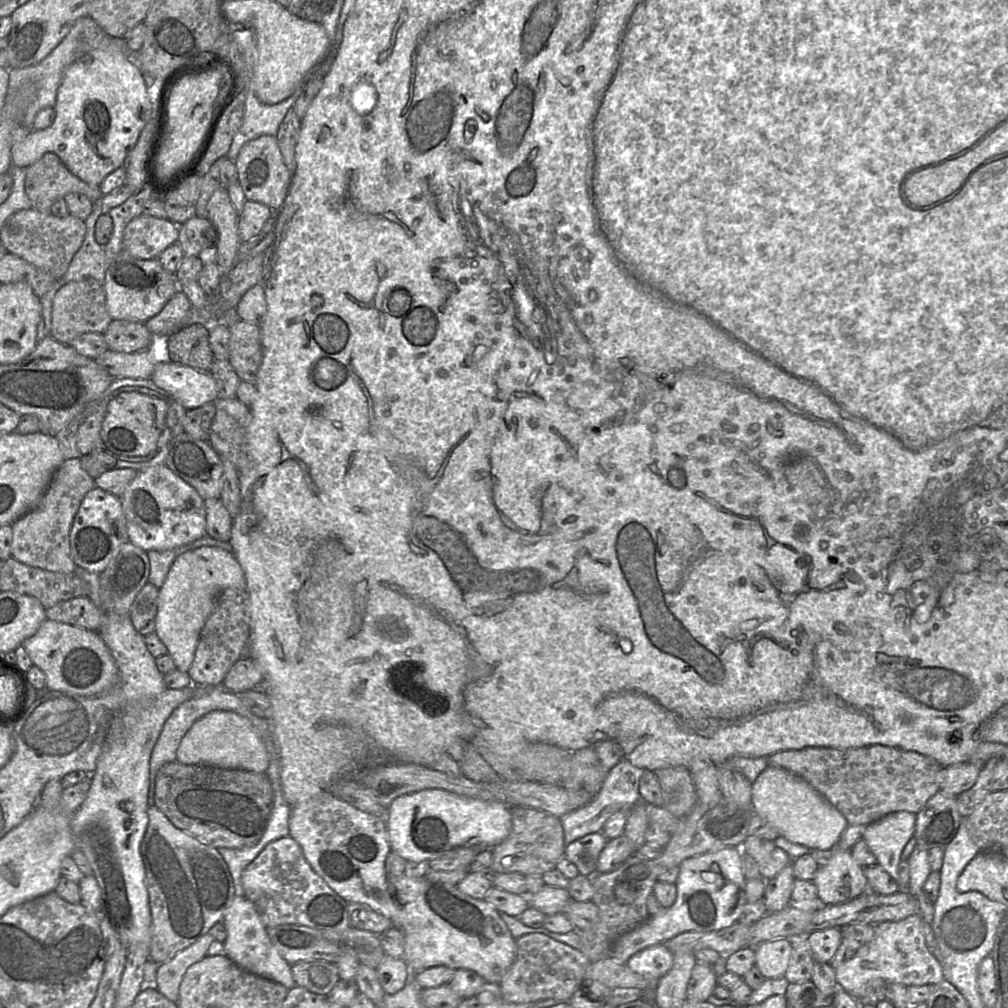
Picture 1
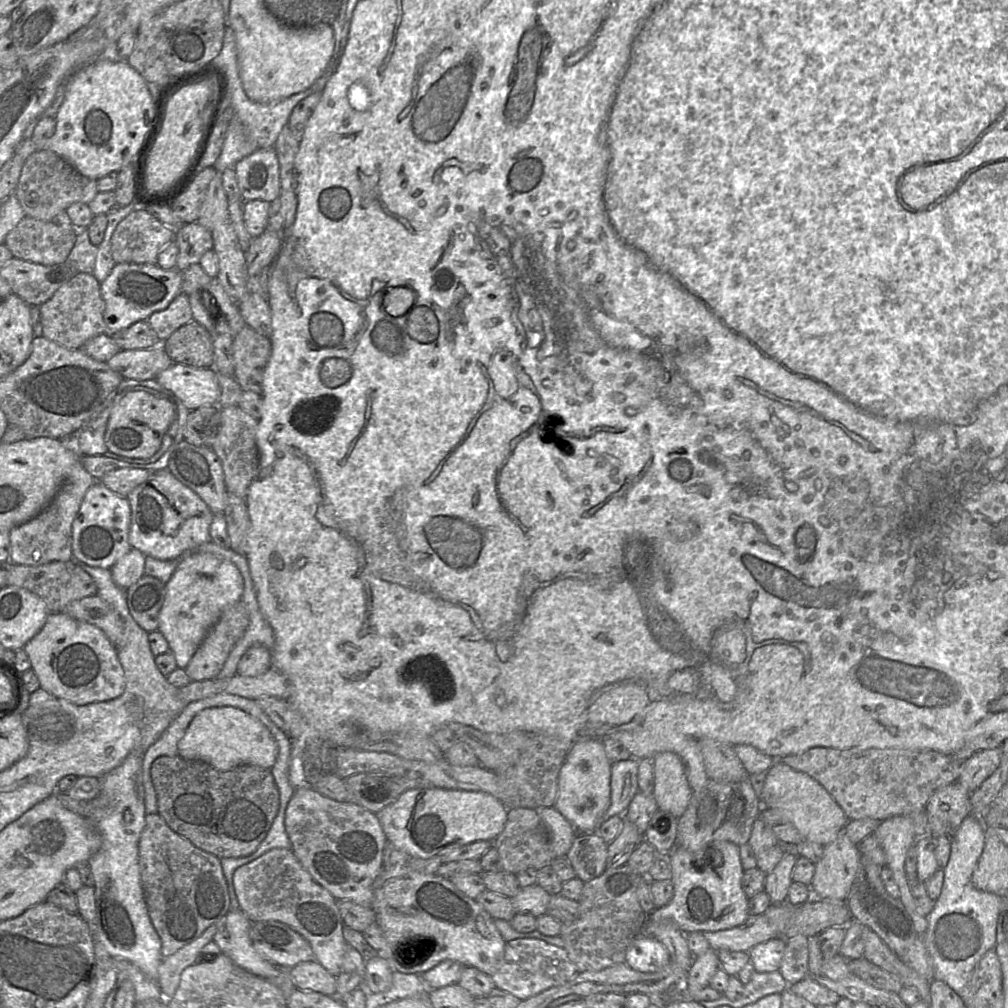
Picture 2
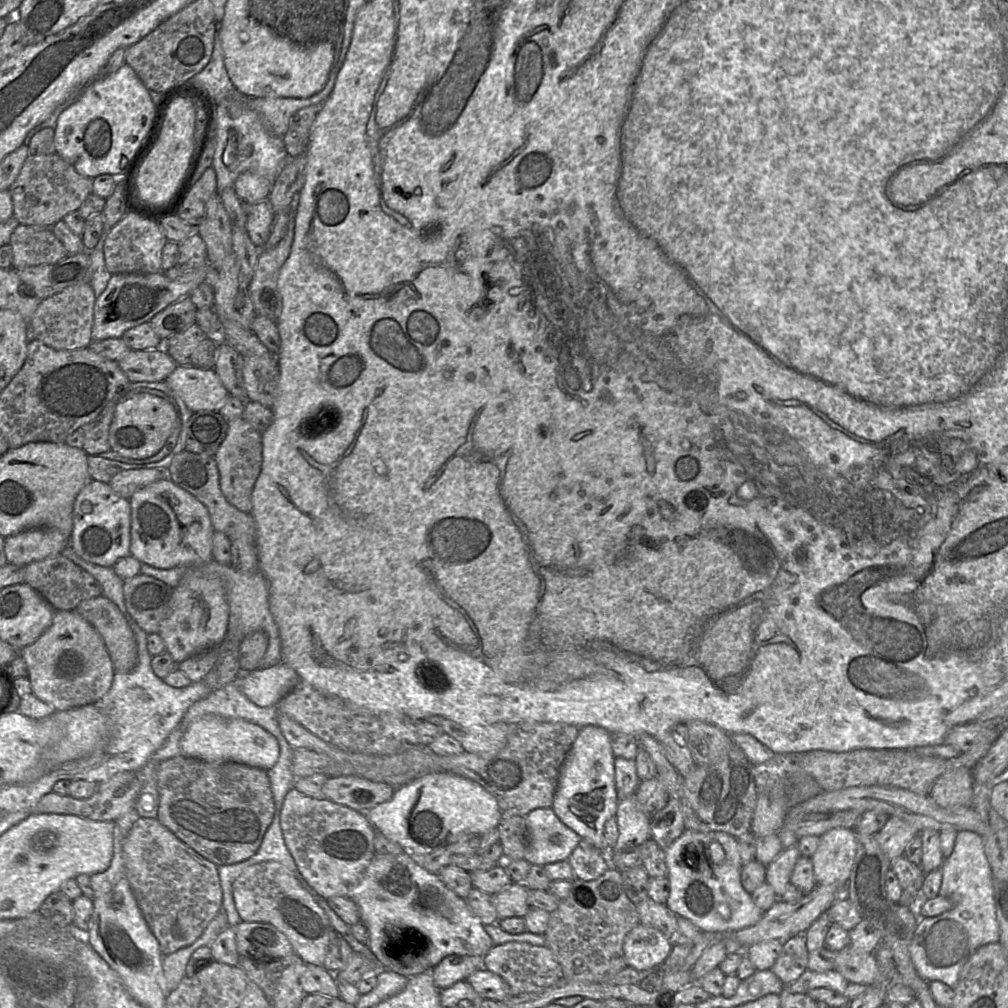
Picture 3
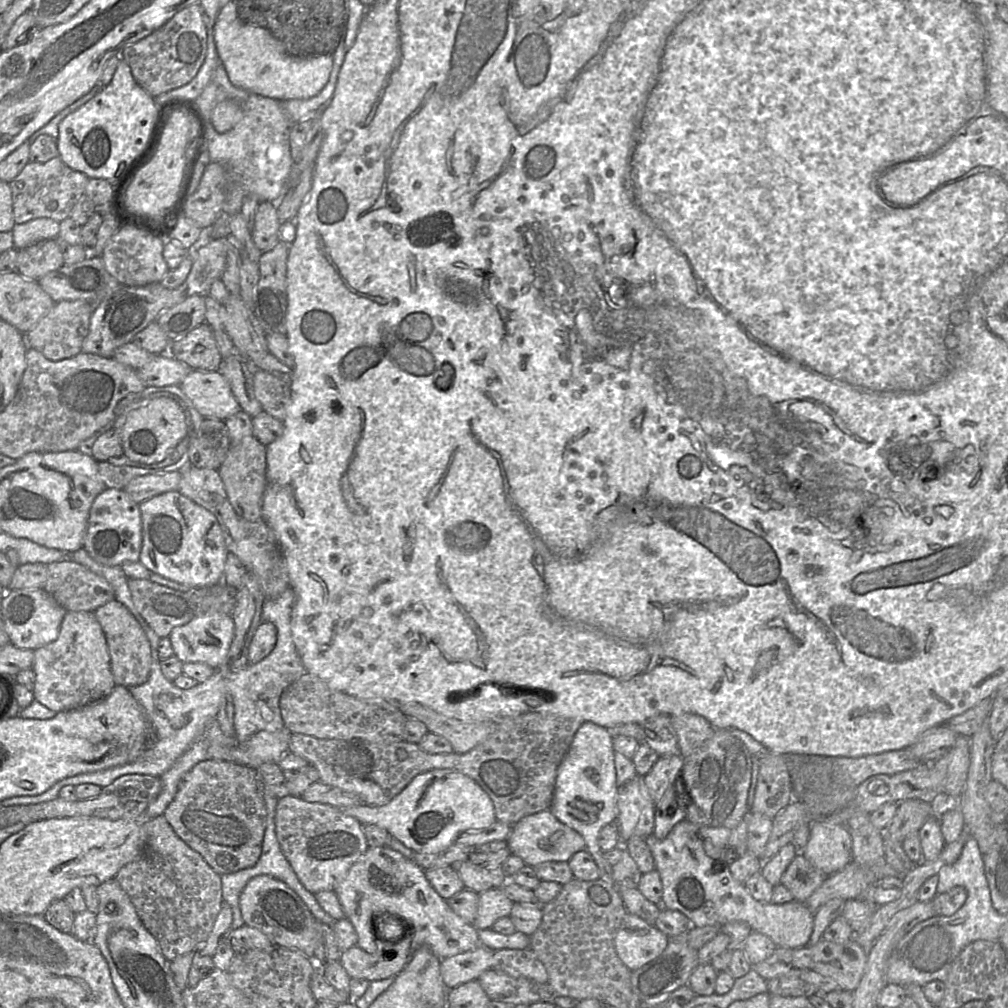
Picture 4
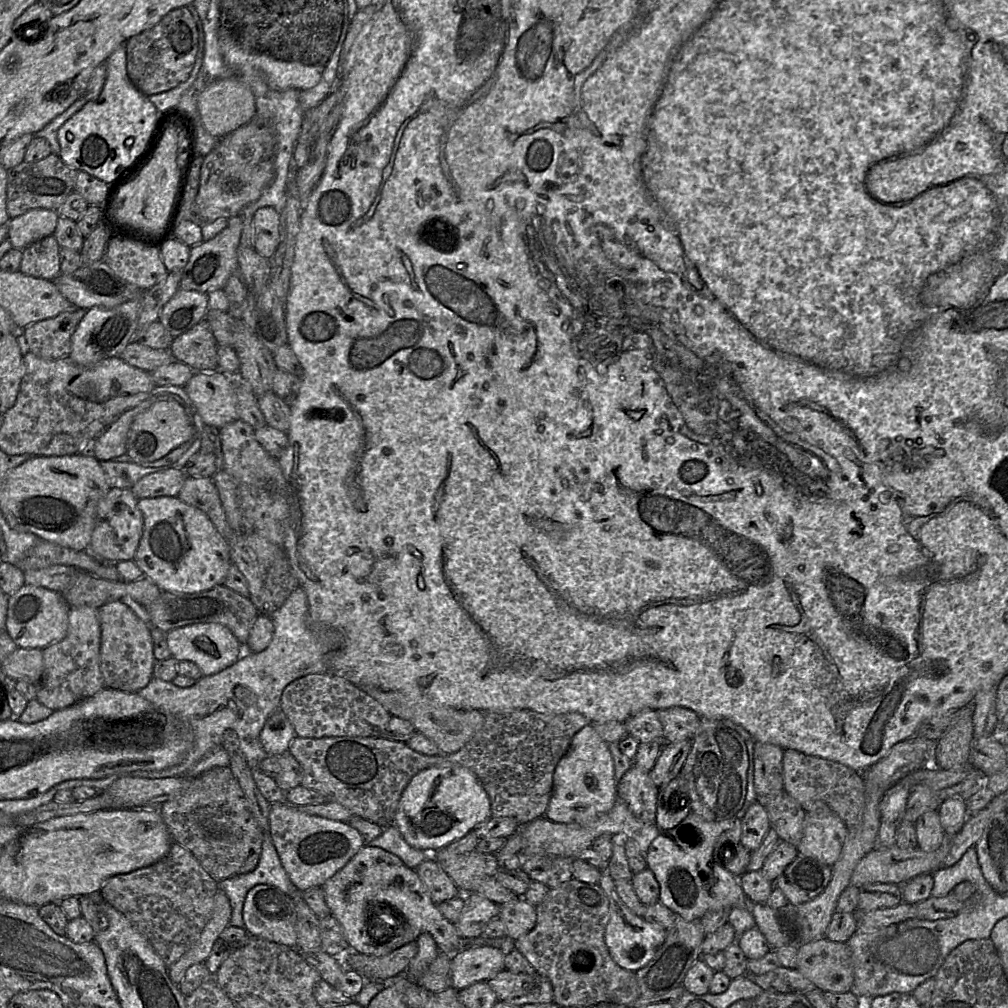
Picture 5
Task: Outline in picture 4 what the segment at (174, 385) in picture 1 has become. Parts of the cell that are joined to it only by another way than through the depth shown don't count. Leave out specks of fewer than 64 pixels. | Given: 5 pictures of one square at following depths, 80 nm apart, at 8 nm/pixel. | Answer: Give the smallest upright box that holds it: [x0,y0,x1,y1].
[179,370,241,420]

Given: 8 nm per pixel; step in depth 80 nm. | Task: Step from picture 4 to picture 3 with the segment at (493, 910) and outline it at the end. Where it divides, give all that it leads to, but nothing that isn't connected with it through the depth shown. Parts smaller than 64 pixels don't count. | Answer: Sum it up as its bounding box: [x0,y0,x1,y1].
[491,883,530,920]

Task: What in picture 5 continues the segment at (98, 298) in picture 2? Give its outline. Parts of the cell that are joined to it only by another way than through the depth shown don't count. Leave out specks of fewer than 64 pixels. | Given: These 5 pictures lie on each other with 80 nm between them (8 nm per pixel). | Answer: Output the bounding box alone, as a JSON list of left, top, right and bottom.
[24,308,85,360]

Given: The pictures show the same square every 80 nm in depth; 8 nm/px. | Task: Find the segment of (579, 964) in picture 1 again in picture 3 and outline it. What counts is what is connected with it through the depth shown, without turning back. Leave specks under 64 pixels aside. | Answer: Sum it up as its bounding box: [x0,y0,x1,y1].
[482,942,563,995]

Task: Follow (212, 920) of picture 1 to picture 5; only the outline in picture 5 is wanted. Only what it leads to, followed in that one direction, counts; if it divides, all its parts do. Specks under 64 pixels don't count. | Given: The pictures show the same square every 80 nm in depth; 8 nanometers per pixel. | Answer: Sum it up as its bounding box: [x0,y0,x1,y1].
[99,842,219,969]

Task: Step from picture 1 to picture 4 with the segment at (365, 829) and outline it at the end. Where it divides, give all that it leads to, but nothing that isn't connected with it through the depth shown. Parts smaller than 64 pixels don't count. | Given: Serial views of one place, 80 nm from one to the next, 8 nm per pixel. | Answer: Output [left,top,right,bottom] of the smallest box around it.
[275,794,369,893]

